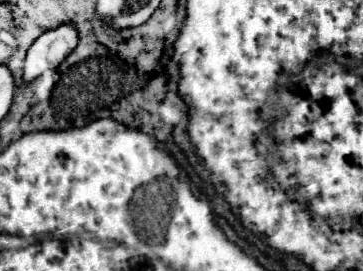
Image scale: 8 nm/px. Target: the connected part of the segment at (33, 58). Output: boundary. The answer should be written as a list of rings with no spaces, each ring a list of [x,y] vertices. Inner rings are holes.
[[[61,24],[55,30],[41,34],[27,50],[23,64],[23,82],[29,84],[45,70],[57,70],[59,64],[77,46],[77,30],[73,24]]]

